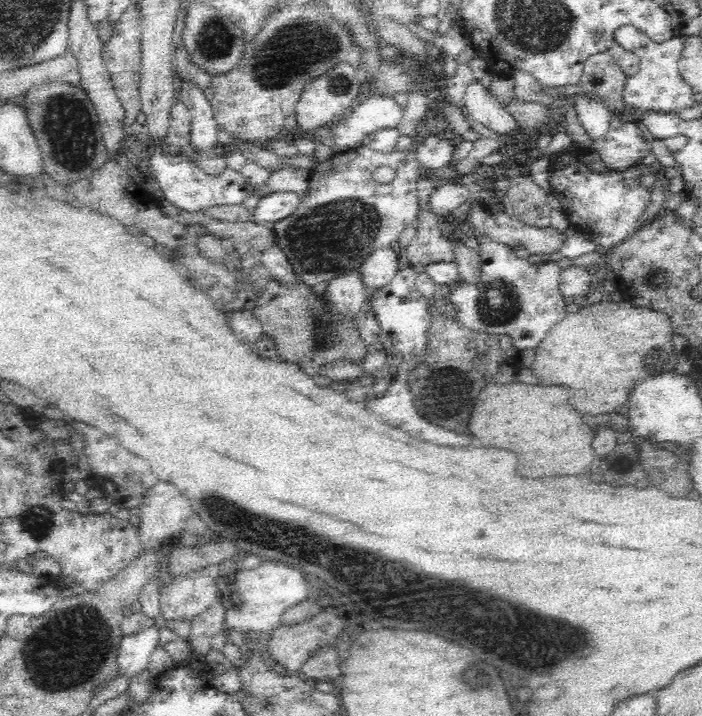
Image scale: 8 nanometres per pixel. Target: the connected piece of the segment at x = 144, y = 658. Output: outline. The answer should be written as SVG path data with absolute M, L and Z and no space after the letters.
M150 626L122 638L118 676L132 676L149 665L150 656L160 645L160 628Z

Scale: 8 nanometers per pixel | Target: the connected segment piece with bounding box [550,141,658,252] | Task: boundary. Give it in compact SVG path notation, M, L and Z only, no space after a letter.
M571 141L570 146L551 160L550 186L553 194L560 199L561 210L570 226L592 238L599 245L599 252L607 252L640 228L642 212L650 204L652 194L652 190L648 190L640 178L657 173L657 166L644 166L642 158L626 168L606 168L606 172L600 174L586 164L586 156L593 151L591 148L572 145Z

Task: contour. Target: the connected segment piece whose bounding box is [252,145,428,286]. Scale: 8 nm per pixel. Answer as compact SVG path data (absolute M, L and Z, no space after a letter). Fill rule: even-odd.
M361 145L350 151L332 154L326 160L318 160L316 154L313 154L312 170L308 172L308 180L311 182L308 196L301 201L294 192L273 192L258 199L252 216L259 224L274 224L276 246L294 266L297 282L314 286L320 282L329 282L349 270L359 269L374 250L396 244L403 230L416 225L420 212L419 185L424 178L428 178L426 168L416 159L414 150L386 154ZM382 166L396 171L394 180L388 184L374 181L375 171Z

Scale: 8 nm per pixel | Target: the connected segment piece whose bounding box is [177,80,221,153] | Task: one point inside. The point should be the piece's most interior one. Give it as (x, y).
(203, 138)

